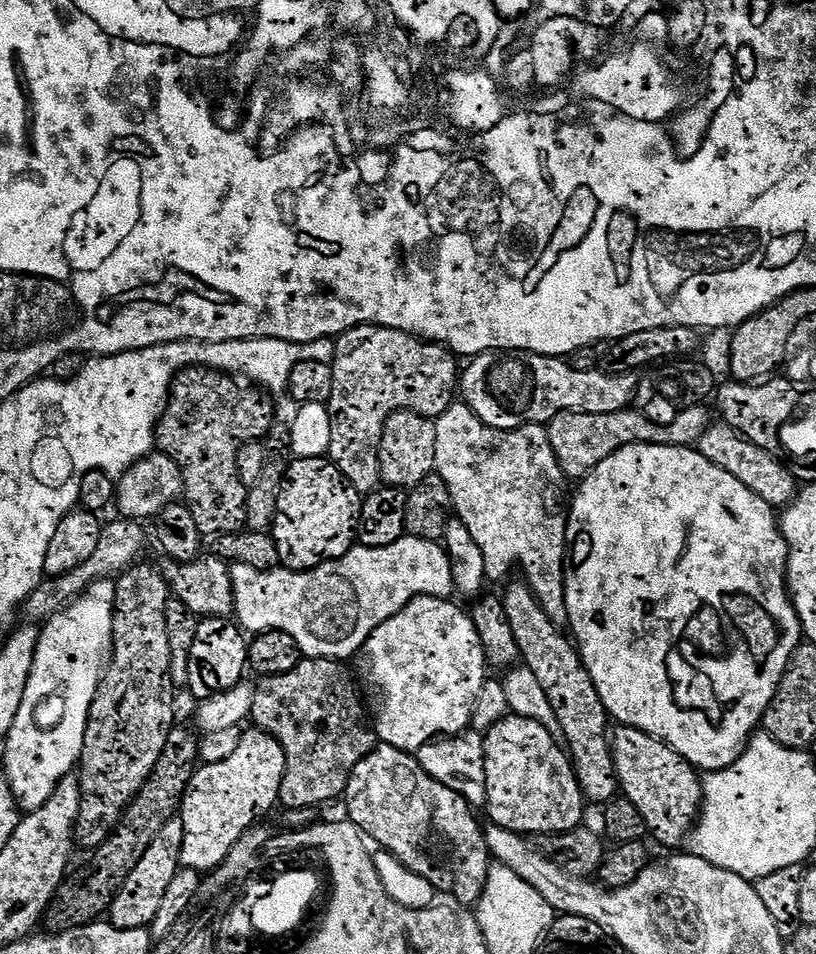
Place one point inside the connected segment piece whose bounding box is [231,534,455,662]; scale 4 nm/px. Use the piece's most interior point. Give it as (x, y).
(330, 611)

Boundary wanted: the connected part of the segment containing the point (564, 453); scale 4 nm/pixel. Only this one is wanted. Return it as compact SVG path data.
M704 406L686 408L683 412L675 413L669 424L649 420L643 412L635 410L625 410L614 414L563 411L558 413L546 427L550 446L558 458L565 477L583 478L589 472L593 472L606 458L610 458L610 454L631 444L697 445L702 434L714 420L713 413L711 411L708 413L706 409L707 407Z

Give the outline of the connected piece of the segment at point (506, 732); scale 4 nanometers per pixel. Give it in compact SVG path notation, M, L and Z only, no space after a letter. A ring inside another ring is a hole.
M511 714L505 717L505 720L498 721L484 736L488 787L487 819L500 828L521 834L555 834L581 827L585 823L586 801L580 792L580 784L576 781L576 772L572 769L569 753L561 747L557 737L552 736L550 730L546 730L538 722Z

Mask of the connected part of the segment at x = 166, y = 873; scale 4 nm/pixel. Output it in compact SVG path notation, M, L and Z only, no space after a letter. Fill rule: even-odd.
M177 818L166 822L162 830L150 842L150 848L138 863L131 865L123 886L112 900L110 922L116 928L148 928L152 919L158 914L158 906L162 906L162 897L166 894L166 886L174 882L174 874L181 867L180 847L184 841L184 823Z

